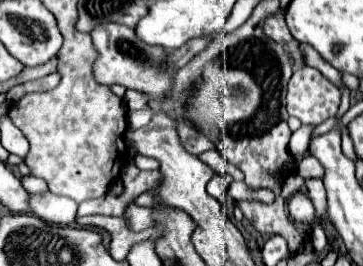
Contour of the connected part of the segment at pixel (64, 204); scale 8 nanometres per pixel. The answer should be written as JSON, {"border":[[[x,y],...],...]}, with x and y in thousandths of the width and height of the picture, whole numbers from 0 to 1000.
{"border":[[[127,714],[116,729],[77,729],[77,759],[88,805],[132,842],[193,850],[209,827],[209,759],[193,744],[171,744]]]}

